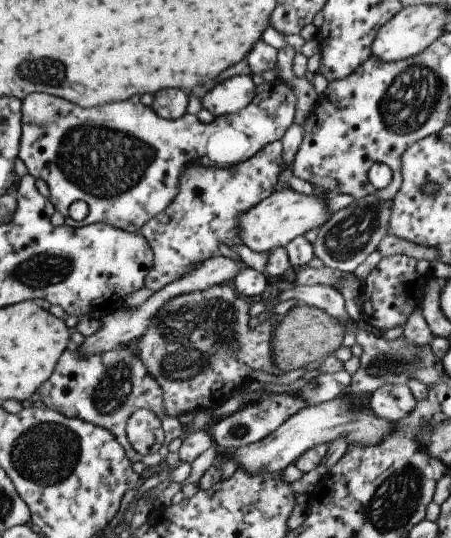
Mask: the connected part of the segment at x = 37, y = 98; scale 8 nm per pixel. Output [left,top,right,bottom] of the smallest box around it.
[16,77,296,232]

